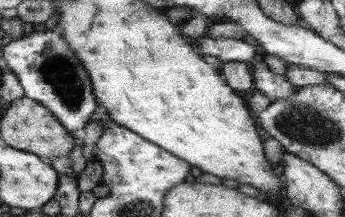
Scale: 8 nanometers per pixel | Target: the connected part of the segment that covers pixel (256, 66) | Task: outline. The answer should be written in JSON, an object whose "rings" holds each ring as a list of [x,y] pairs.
{"rings":[[[262,57],[251,63],[255,78],[255,88],[270,100],[290,98],[297,93],[299,87],[293,85],[285,75],[278,75],[272,72],[264,63]]]}

